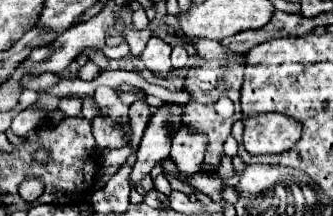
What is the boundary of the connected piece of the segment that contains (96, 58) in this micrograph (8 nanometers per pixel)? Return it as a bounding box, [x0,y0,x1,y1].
[81,48,109,70]

